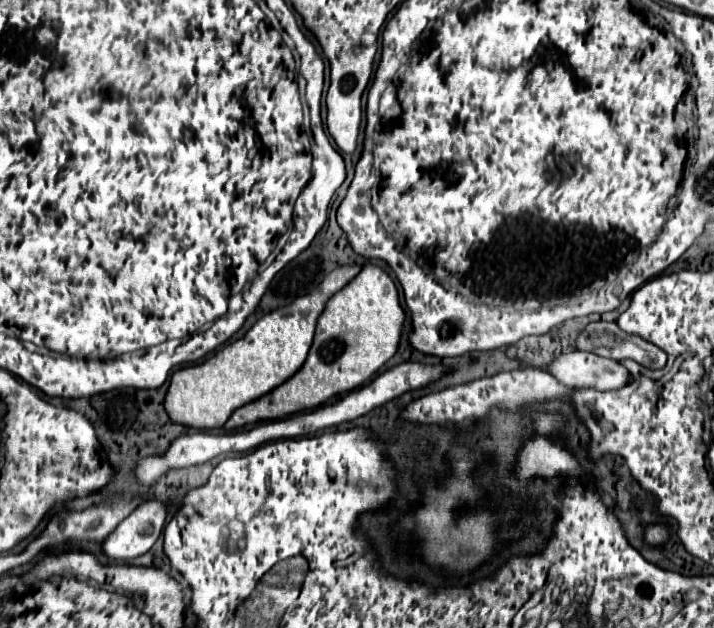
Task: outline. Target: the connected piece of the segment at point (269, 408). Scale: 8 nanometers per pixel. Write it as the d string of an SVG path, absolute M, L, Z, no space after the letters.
M365 264L359 276L339 290L339 294L329 298L323 314L319 316L309 356L299 372L259 400L235 410L225 424L225 430L243 428L247 424L255 424L257 420L277 420L301 410L311 410L335 394L359 388L397 352L403 316L405 312L399 306L393 280L379 266Z

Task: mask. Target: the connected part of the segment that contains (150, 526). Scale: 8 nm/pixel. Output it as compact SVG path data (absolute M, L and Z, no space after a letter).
M153 498L139 504L105 540L103 550L115 560L131 560L145 554L159 538L167 518L167 504Z

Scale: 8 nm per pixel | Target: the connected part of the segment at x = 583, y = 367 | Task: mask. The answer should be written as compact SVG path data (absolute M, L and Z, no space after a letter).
M571 352L549 364L549 374L571 388L619 390L627 384L629 370L621 362L591 352Z

